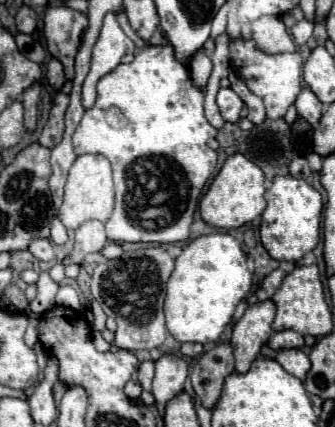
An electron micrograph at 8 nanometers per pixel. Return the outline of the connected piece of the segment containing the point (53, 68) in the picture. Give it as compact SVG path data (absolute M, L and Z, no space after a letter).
M51 58L47 64L47 80L55 90L59 90L65 82L65 72L63 72L63 66L57 58Z

